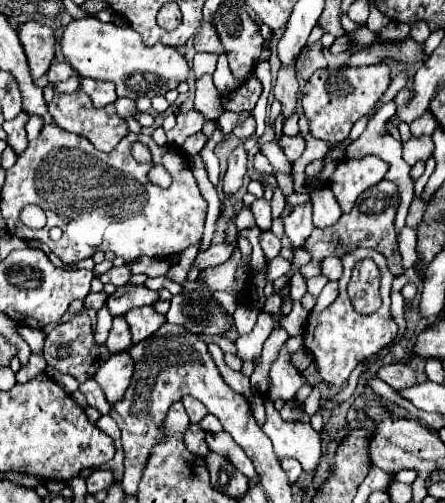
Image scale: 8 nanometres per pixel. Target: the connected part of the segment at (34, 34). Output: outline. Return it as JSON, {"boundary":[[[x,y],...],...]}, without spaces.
{"boundary":[[[26,21],[18,27],[18,39],[26,53],[30,75],[34,79],[42,77],[54,57],[56,39],[52,29],[48,25],[40,25],[38,21]]]}

